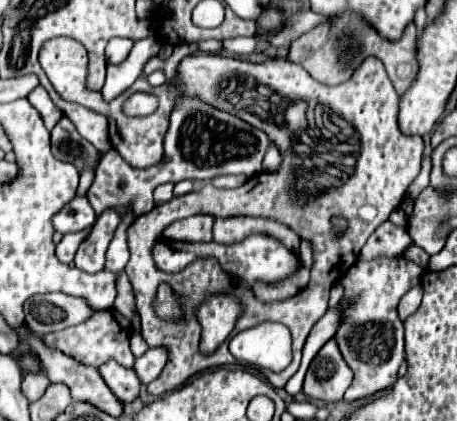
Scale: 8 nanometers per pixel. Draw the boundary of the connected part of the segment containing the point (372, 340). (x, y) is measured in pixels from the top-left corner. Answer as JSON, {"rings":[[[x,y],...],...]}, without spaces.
{"rings":[[[375,258],[371,262],[357,260],[341,278],[341,284],[345,286],[345,298],[353,298],[357,302],[343,314],[341,326],[335,334],[345,362],[355,372],[353,384],[345,392],[347,402],[389,390],[397,382],[399,366],[405,360],[403,320],[397,314],[397,304],[413,286],[413,282],[419,282],[421,274],[423,268],[411,260]]]}

